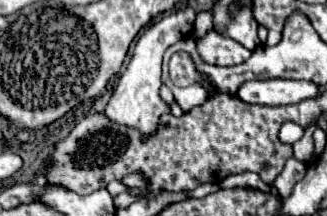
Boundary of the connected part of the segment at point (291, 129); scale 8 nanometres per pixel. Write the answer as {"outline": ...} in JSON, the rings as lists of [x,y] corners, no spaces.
{"outline":[[[285,124],[279,132],[279,140],[285,144],[297,142],[304,134],[304,129],[298,124]]]}

